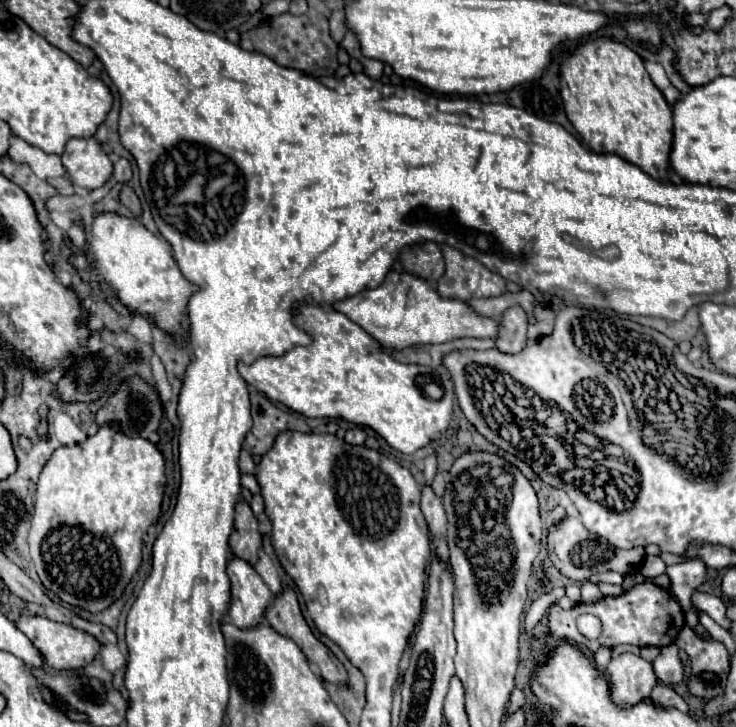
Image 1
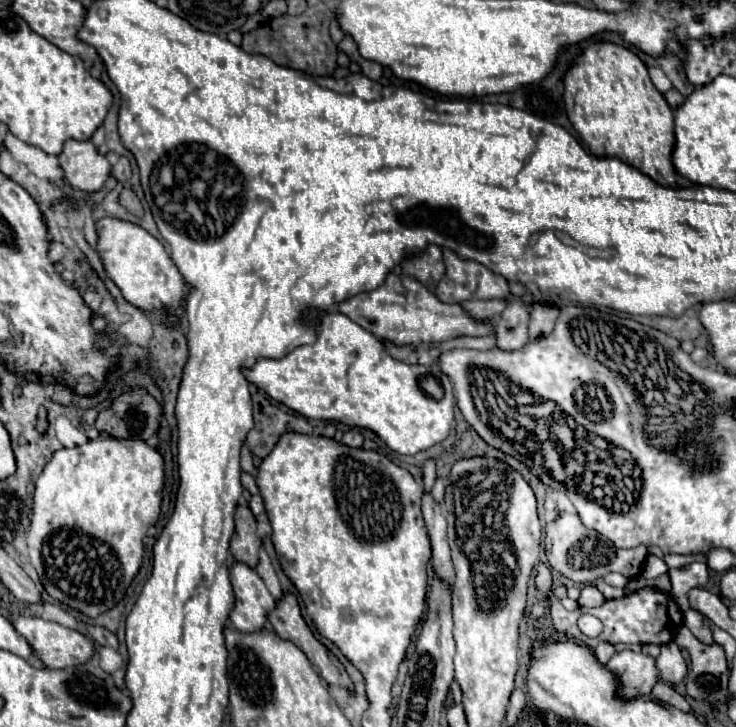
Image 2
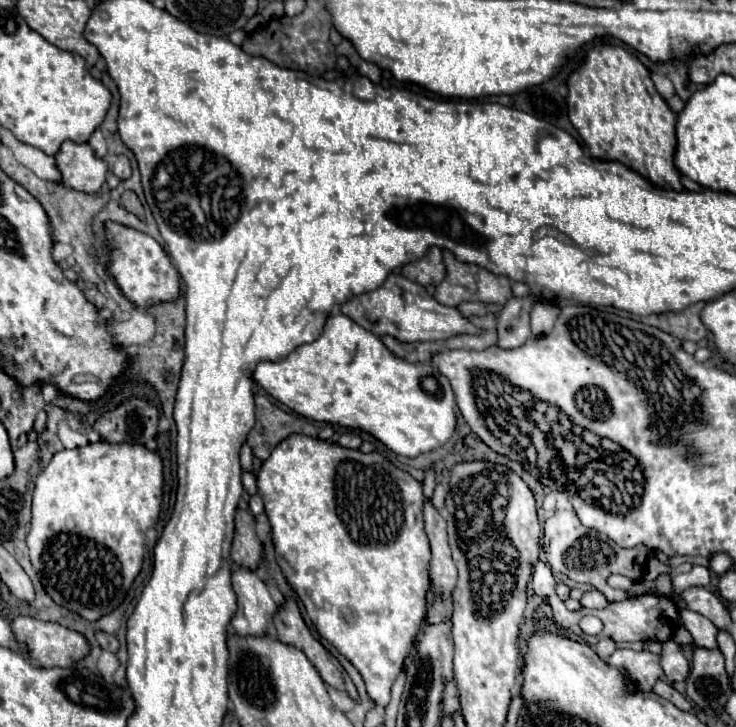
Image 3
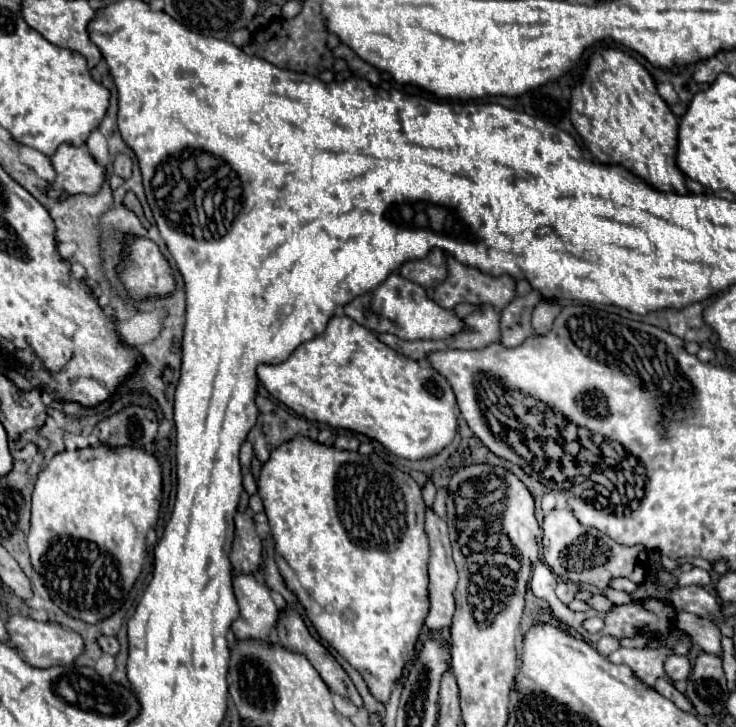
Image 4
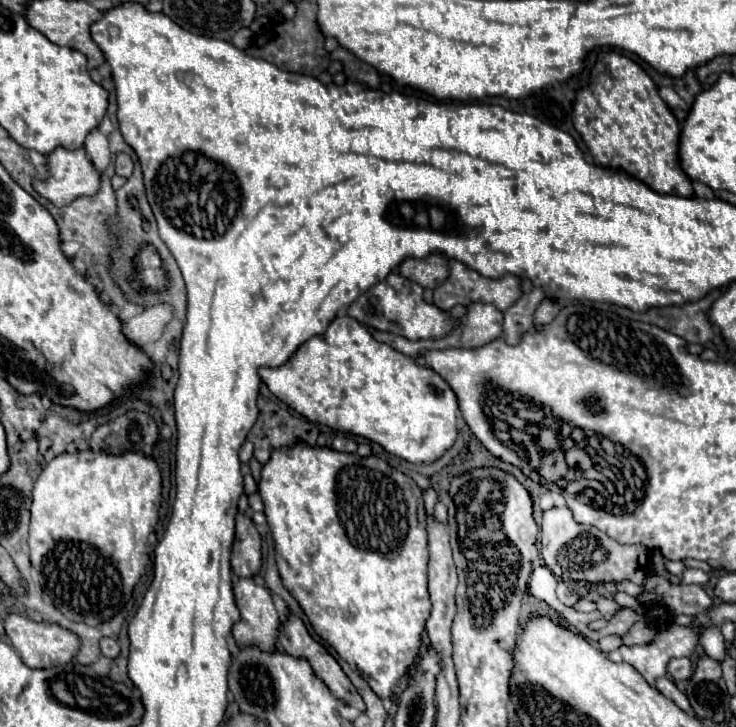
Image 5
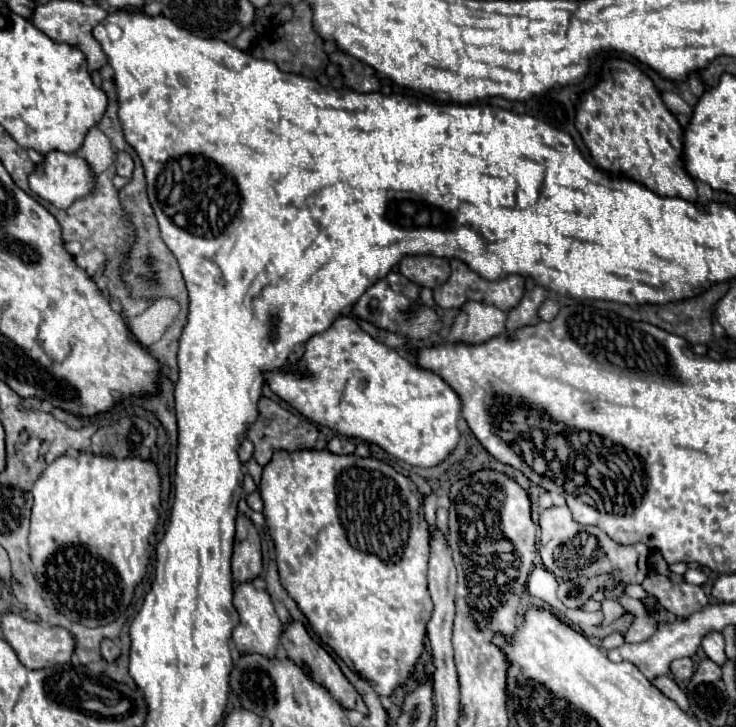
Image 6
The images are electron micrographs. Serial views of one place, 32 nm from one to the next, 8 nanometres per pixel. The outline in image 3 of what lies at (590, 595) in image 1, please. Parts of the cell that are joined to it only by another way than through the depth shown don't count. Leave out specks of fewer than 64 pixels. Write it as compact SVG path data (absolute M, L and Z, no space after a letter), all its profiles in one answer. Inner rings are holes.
M592 588L592 590L586 590L586 592L582 594L580 604L582 604L584 608L604 608L604 606L608 604L608 600L604 598L602 592L598 592L598 590Z

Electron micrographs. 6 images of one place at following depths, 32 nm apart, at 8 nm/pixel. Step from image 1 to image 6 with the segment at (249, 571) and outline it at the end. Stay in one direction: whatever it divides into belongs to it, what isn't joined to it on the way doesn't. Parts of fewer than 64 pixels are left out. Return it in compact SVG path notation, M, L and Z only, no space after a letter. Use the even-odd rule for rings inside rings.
M238 582L234 586L234 606L240 614L240 624L234 628L232 638L240 652L258 652L264 656L276 656L276 648L280 642L282 622L278 620L278 614L274 610L274 604L270 600L270 594L266 590L254 588L252 582Z

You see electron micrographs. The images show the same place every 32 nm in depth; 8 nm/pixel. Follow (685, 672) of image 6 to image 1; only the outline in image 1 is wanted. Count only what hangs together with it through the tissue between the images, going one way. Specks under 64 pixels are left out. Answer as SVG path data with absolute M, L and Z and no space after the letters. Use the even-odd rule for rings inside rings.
M670 644L670 646L662 648L660 656L654 660L654 674L666 686L674 686L682 680L684 666L682 666L682 660L678 656L676 644Z

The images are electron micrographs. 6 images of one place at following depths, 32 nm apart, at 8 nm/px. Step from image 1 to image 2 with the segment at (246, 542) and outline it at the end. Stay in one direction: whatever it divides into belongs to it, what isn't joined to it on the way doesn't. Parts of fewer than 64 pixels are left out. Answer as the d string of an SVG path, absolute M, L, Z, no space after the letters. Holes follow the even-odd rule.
M238 506L234 522L236 530L230 540L230 552L234 560L246 562L250 568L254 568L258 562L258 550L262 546L262 540L256 534L256 518L248 506Z

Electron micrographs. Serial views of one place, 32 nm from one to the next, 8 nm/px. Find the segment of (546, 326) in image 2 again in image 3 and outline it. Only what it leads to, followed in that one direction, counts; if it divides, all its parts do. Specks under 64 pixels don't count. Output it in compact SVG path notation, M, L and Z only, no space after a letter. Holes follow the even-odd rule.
M536 302L530 314L530 328L532 328L532 336L546 336L552 332L554 322L560 314L560 308L556 304L548 304L548 302Z

